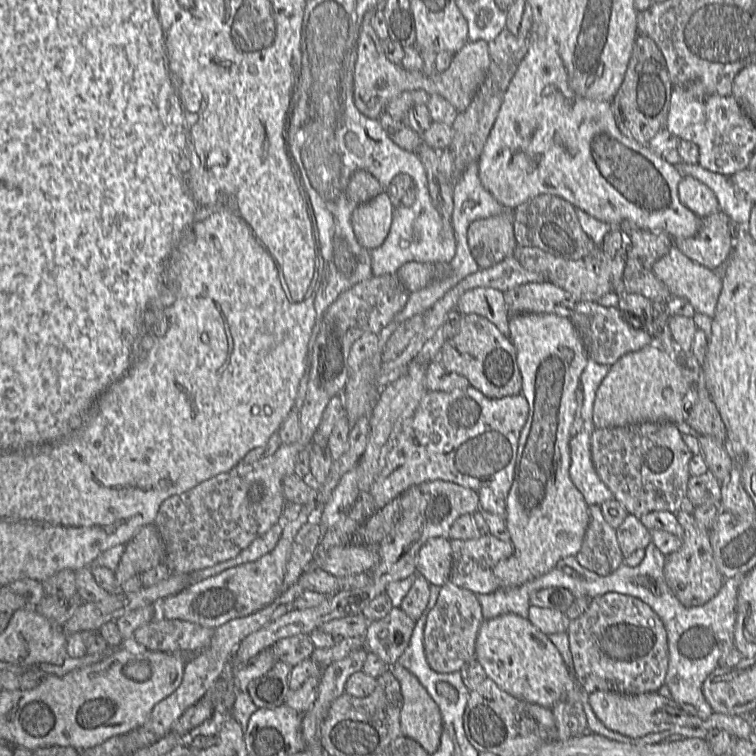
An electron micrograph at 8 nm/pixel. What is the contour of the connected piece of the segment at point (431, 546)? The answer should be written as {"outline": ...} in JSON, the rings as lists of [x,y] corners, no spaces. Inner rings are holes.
{"outline":[[[429,539],[419,550],[416,573],[423,575],[431,585],[443,586],[450,581],[452,548],[450,539]]]}

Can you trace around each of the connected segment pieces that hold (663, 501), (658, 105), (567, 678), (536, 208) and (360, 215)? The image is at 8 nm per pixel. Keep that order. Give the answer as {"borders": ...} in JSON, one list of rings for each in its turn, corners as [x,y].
{"borders":[[[[643,422],[611,428],[595,428],[591,436],[591,456],[594,468],[629,514],[640,518],[653,511],[677,513],[686,497],[691,477],[689,462],[693,454],[682,439],[682,433],[671,422]]],[[[638,34],[623,82],[611,102],[620,132],[638,144],[647,145],[665,128],[672,88],[661,50],[651,38]]],[[[514,613],[503,614],[482,622],[476,638],[474,658],[481,664],[487,677],[500,689],[526,703],[551,709],[565,691],[573,689],[573,677],[549,636],[542,633],[528,618]]],[[[550,194],[528,199],[514,210],[514,235],[518,245],[536,247],[567,260],[582,259],[597,248],[581,228],[575,207],[565,199]]],[[[385,191],[356,206],[351,223],[359,244],[368,250],[381,246],[389,234],[393,213],[394,207]]]]}

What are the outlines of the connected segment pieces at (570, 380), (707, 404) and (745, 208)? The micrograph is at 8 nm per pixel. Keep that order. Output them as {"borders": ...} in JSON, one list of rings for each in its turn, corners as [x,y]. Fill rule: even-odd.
{"borders":[[[[550,313],[514,314],[510,315],[509,331],[522,376],[521,394],[528,401],[529,415],[520,433],[514,479],[505,499],[504,520],[514,551],[493,568],[499,588],[520,586],[546,574],[556,567],[559,560],[576,556],[589,523],[589,506],[569,476],[570,429],[577,408],[576,391],[580,388],[580,377],[588,361],[586,349],[569,317]]],[[[701,367],[699,368],[699,379],[693,381],[691,389],[696,390],[697,399],[687,411],[685,422],[700,435],[726,442],[726,427],[705,386]]],[[[681,161],[677,165],[683,175],[690,175],[706,184],[715,193],[719,208],[732,221],[733,225],[748,226],[755,201],[744,190],[735,186],[729,176],[712,172],[699,164]]]]}

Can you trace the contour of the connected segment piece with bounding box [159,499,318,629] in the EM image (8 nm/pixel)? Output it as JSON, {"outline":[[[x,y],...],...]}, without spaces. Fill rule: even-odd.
{"outline":[[[318,499],[303,505],[297,518],[283,522],[281,537],[274,549],[254,562],[228,569],[217,576],[189,585],[183,591],[163,599],[159,612],[167,620],[181,620],[216,629],[225,623],[247,617],[273,603],[283,592],[286,566],[297,532],[316,516]]]}

